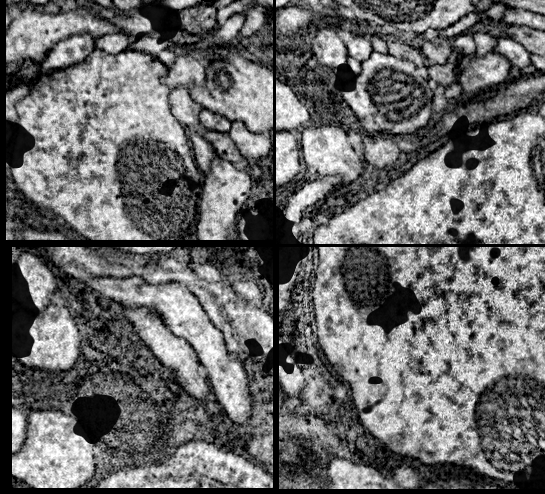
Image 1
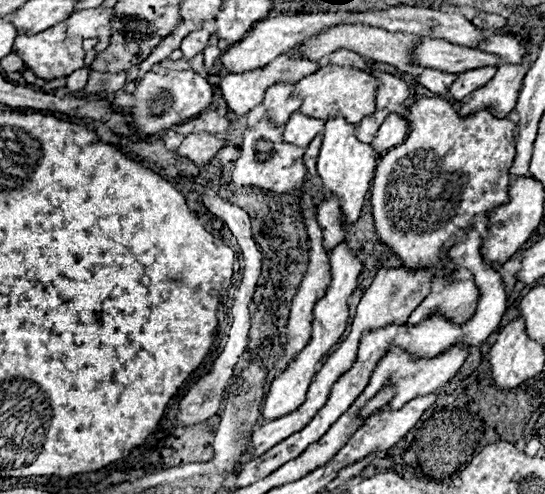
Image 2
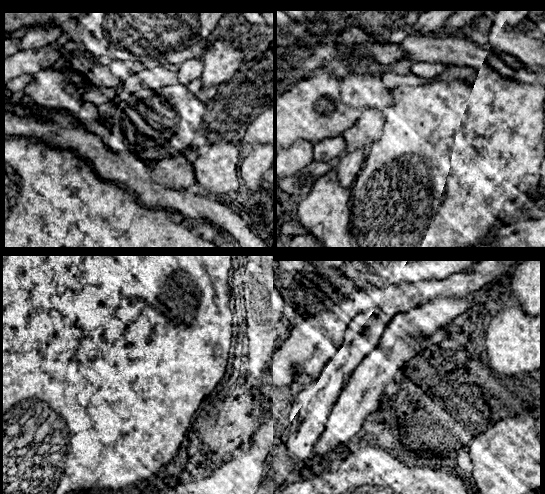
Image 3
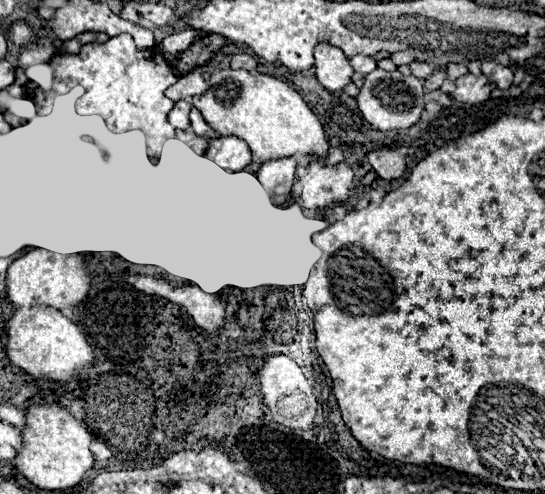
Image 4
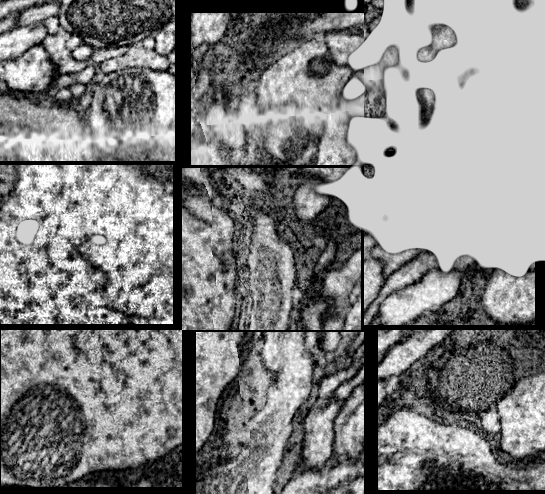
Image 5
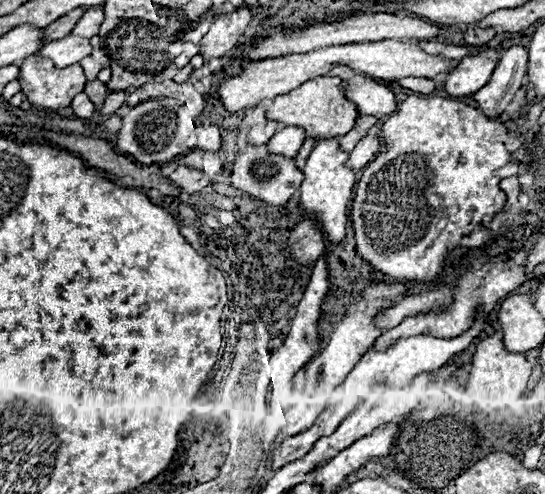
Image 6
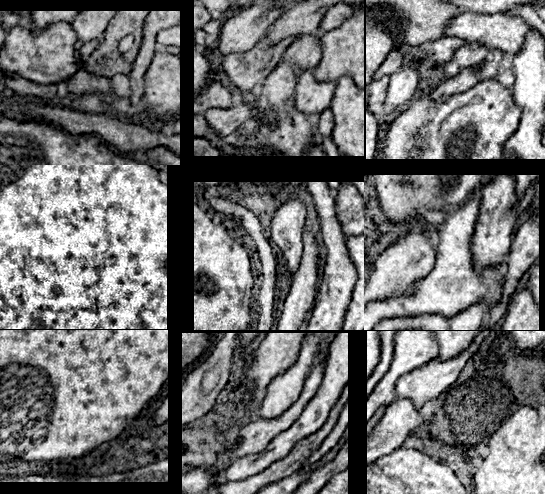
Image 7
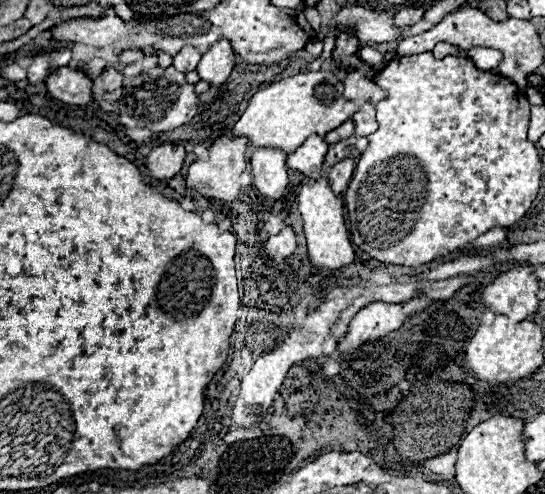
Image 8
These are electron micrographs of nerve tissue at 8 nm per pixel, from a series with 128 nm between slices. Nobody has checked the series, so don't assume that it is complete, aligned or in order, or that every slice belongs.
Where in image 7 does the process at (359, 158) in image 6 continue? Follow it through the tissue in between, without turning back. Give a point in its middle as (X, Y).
(403, 87)

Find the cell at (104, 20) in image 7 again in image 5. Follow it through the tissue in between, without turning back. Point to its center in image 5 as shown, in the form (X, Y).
(16, 42)

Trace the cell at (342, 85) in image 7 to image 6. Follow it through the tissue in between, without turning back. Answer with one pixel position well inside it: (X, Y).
(329, 184)

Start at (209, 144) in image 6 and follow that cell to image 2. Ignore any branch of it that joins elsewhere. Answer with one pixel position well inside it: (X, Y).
(210, 122)

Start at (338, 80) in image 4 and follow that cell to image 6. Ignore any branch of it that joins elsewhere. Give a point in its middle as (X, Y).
(223, 34)

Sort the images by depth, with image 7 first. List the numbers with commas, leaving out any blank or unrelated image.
7, 2, 6, 5, 3, 1, 8, 4

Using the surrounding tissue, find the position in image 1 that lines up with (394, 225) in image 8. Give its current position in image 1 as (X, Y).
(155, 218)

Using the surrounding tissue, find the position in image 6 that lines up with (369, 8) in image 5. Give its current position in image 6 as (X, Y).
(398, 84)

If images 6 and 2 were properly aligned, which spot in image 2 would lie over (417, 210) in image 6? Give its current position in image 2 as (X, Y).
(430, 203)

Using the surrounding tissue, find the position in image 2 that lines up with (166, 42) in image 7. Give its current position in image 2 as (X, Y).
(175, 43)

